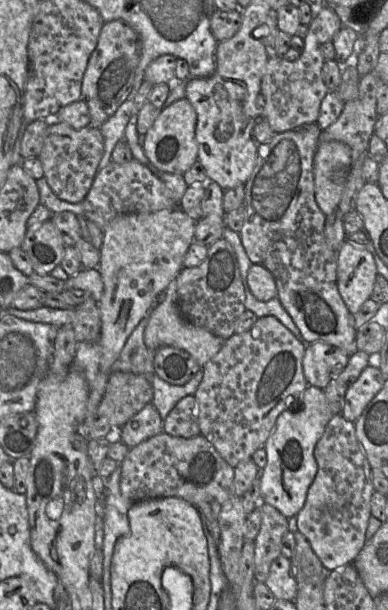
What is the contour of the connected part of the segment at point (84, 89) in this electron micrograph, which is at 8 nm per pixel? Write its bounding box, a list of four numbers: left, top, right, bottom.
[81,19,142,128]

